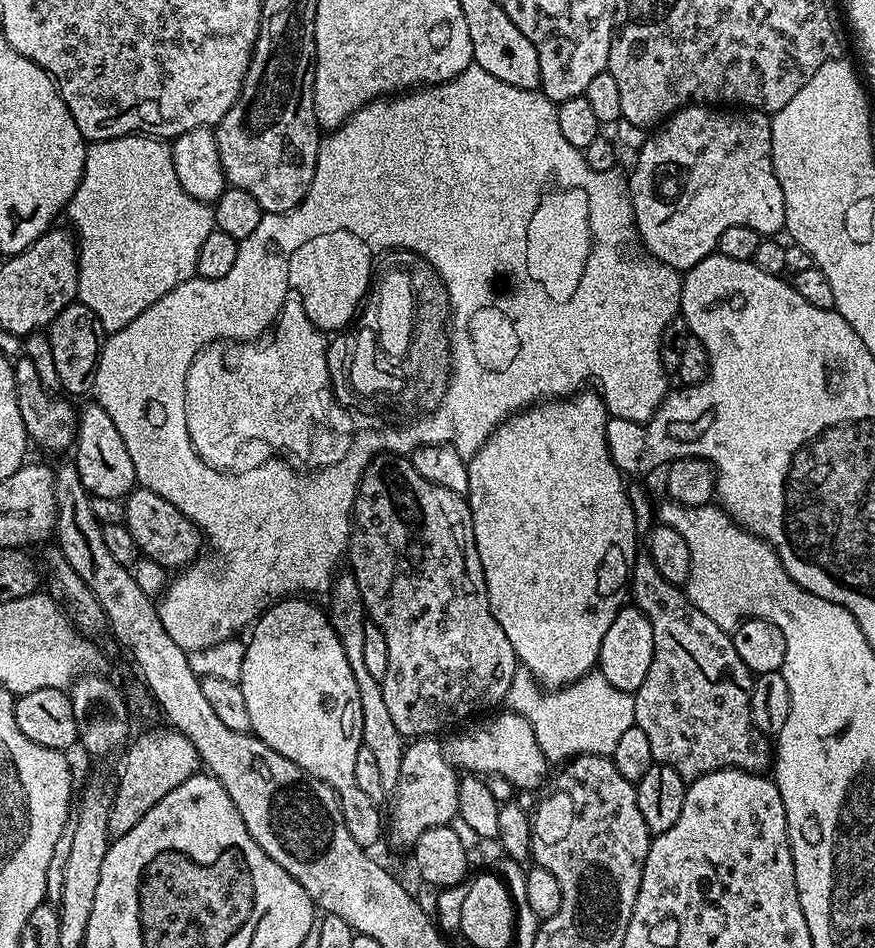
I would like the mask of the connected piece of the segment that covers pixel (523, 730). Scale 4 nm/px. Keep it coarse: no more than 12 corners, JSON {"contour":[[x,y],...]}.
{"contour":[[511,710],[445,743],[454,768],[534,788],[550,768]]}

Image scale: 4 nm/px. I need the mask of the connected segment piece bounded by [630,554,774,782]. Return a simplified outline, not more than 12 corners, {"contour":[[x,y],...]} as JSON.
{"contour":[[646,554],[630,577],[654,626],[634,694],[653,761],[685,782],[764,774],[754,674],[731,635]]}

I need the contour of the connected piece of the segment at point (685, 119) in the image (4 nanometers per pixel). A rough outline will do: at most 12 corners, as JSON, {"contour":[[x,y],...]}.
{"contour":[[689,104],[628,189],[643,251],[677,270],[722,230],[785,231],[772,121]]}

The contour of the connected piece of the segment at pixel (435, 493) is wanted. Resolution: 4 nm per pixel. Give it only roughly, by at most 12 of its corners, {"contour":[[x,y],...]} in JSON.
{"contour":[[361,476],[347,563],[405,738],[508,698],[461,493]]}

